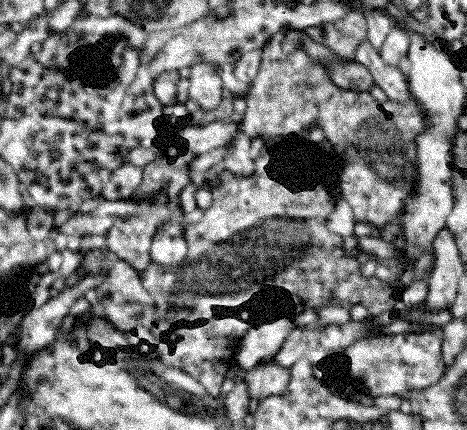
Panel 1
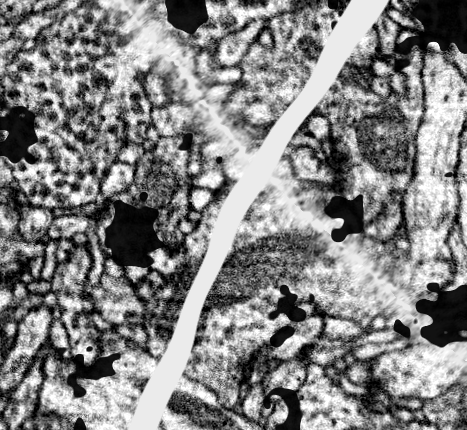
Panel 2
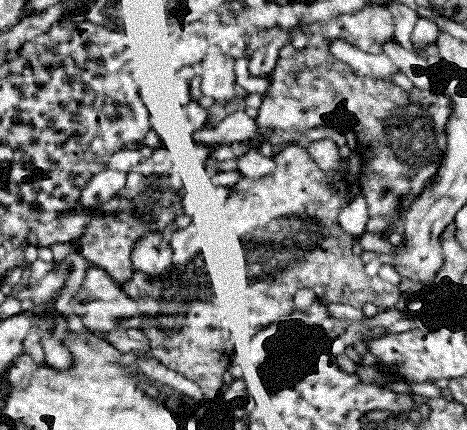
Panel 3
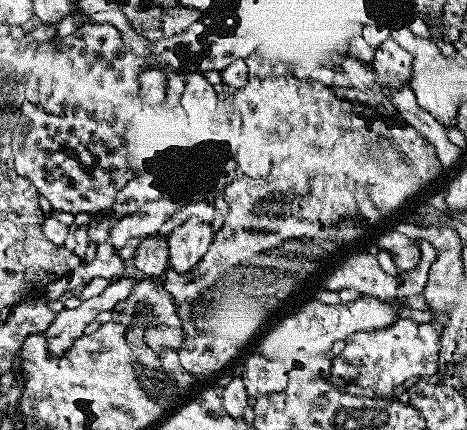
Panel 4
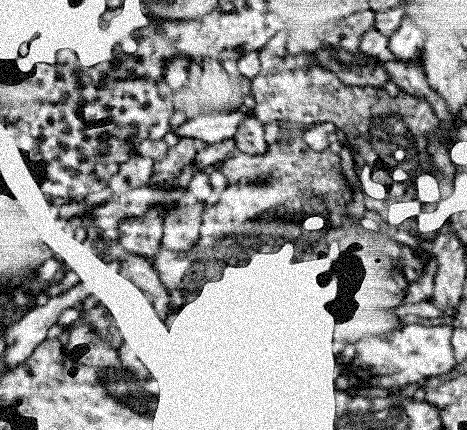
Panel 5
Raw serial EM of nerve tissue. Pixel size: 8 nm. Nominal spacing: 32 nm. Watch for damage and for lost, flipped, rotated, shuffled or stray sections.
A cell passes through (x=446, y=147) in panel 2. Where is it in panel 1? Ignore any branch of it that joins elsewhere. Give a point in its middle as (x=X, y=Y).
(x=436, y=82)

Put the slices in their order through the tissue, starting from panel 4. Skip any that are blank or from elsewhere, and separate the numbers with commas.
4, 5, 1, 3, 2

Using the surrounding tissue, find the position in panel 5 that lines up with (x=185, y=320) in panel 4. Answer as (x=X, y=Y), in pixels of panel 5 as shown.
(x=176, y=293)

